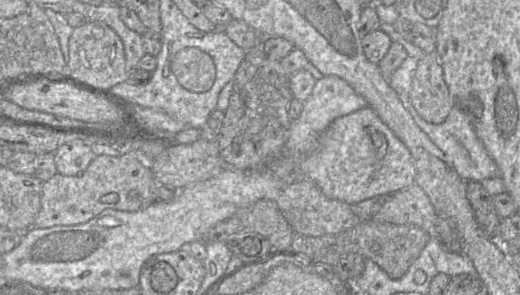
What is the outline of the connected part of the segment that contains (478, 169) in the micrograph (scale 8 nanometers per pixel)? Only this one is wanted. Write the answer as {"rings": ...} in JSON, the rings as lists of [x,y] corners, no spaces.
{"rings":[[[407,100],[403,105],[419,128],[443,152],[448,163],[463,180],[481,182],[484,179],[501,177],[497,164],[477,137],[474,125],[469,116],[458,106],[453,106],[443,123],[432,124],[424,120],[417,113],[410,100]]]}

